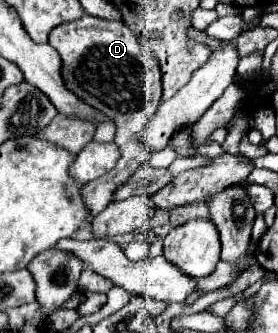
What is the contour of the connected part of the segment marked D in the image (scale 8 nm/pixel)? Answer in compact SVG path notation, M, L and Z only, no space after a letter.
M82 16L70 24L60 24L50 32L50 44L62 56L62 76L68 90L80 96L86 104L110 116L118 130L114 142L118 144L120 158L116 166L104 176L88 182L80 192L92 216L102 212L114 196L114 190L124 184L134 170L146 160L144 144L132 140L140 132L148 118L156 112L162 96L162 74L154 52L144 52L134 32L122 22L108 22L94 16Z

